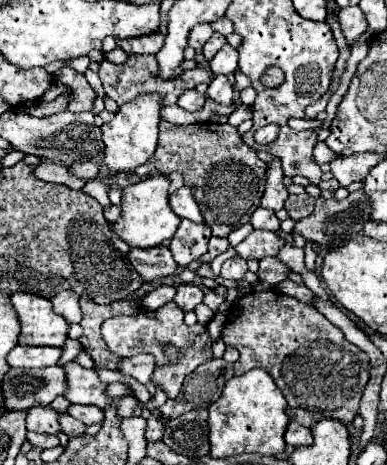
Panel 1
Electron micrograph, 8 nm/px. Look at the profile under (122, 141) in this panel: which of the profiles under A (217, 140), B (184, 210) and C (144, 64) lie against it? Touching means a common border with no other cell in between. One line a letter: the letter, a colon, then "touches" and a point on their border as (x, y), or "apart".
A: touches (156, 141)
B: apart
C: touches (146, 92)

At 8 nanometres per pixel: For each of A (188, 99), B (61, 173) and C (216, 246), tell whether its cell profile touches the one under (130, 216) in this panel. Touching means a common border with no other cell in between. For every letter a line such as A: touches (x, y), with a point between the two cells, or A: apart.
A: apart
B: apart
C: apart

